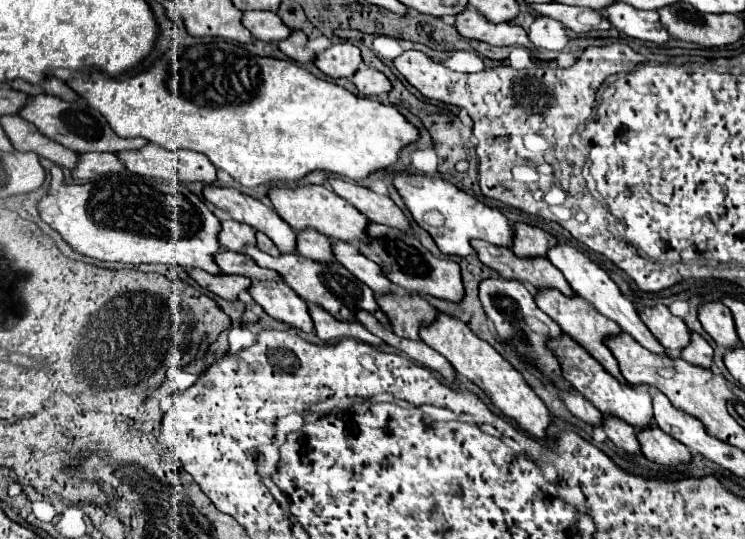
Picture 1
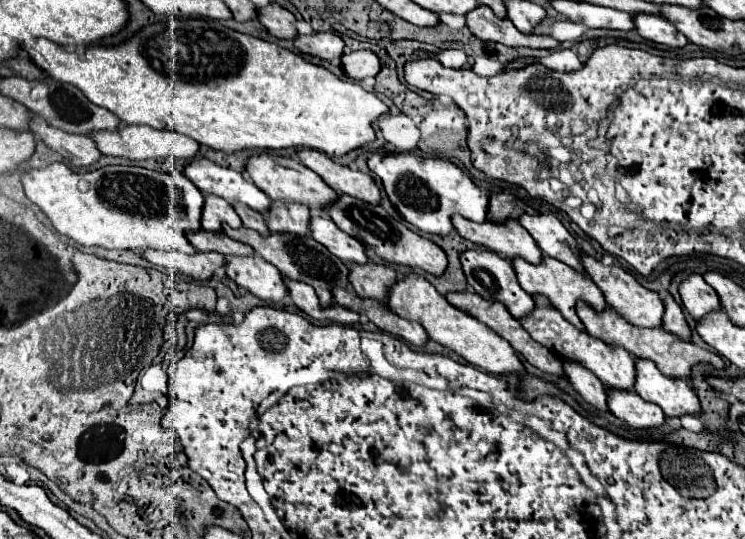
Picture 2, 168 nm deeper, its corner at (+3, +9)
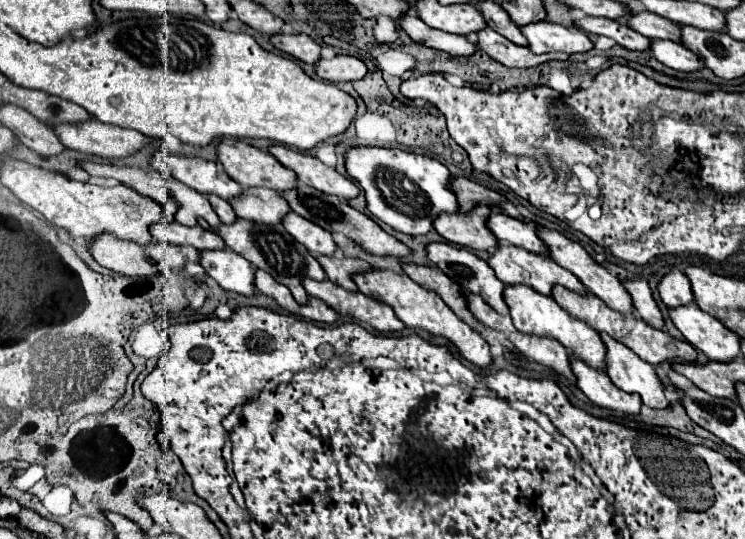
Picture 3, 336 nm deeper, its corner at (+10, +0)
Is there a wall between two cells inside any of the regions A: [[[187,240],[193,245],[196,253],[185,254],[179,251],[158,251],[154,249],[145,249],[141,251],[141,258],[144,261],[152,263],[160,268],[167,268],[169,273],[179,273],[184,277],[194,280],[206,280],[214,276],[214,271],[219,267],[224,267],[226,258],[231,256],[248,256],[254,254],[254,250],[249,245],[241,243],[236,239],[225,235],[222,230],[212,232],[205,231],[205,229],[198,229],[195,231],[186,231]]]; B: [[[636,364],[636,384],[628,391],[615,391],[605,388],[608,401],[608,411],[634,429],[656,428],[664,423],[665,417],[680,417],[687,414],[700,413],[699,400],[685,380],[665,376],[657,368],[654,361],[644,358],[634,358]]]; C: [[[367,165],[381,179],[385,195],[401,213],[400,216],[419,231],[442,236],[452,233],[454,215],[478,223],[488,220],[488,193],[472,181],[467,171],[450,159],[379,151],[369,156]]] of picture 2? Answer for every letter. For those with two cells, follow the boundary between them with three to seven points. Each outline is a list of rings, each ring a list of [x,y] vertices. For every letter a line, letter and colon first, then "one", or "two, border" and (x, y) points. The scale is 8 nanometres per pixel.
A: two, border (196, 252), (220, 252), (225, 258)
B: two, border (632, 387), (644, 400), (655, 403), (666, 416)
C: one

